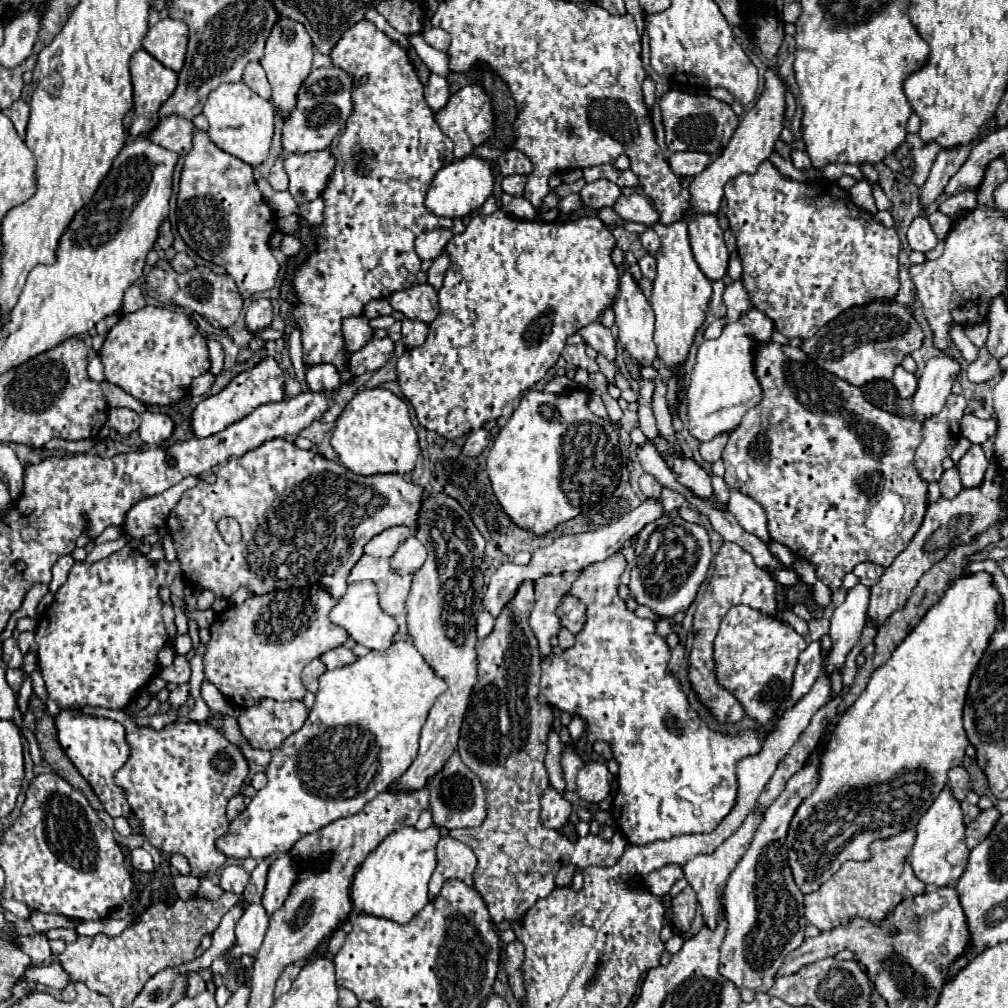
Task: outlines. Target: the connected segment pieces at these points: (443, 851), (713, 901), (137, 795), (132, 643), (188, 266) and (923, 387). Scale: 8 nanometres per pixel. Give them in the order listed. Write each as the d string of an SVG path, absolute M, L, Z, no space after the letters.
M440 838L436 852L438 852L438 866L430 880L430 898L438 896L442 884L450 878L458 878L472 886L476 856L466 844L454 838Z
M756 808L750 812L750 816L746 816L746 820L742 822L742 826L724 842L720 844L712 854L700 854L696 856L694 860L690 860L686 866L684 866L684 876L688 880L688 884L694 888L696 892L696 898L698 902L702 904L702 912L704 912L704 922L714 928L716 926L716 914L722 906L722 896L720 896L720 890L726 886L726 880L728 876L732 874L732 870L736 868L738 860L742 858L742 854L748 850L750 842L752 842L752 836L760 824L760 818L762 818L762 812L758 812Z
M178 720L170 726L164 726L160 732L146 726L126 734L126 740L132 748L132 754L126 766L116 772L116 784L126 790L134 816L146 828L146 840L164 854L186 856L192 876L202 878L208 872L218 870L226 862L226 856L216 850L216 838L228 830L226 804L240 792L240 786L248 776L248 762L242 750L230 744L206 722L196 724L192 720Z
M188 476L180 480L176 486L168 488L166 492L140 500L126 514L124 532L132 538L128 546L90 566L84 562L76 562L68 574L68 580L54 594L54 602L38 618L38 628L36 628L38 668L44 676L50 700L54 700L60 706L60 710L80 710L84 706L122 710L134 700L134 696L142 688L148 686L150 678L154 678L154 674L158 672L156 656L168 640L168 632L160 614L162 600L158 598L158 588L170 586L172 580L182 570L178 562L168 564L166 560L158 560L154 568L152 562L138 552L138 546L142 536L154 534L156 528L164 526L172 506L180 500L182 492L188 488L194 488L196 482L198 482L198 476Z
M178 252L170 262L172 262L172 268L176 272L188 272L188 270L192 270L196 266L194 260L188 254L184 254L184 252Z
M946 354L928 360L922 376L918 378L918 388L912 396L912 410L918 422L928 420L942 410L958 372L960 364Z

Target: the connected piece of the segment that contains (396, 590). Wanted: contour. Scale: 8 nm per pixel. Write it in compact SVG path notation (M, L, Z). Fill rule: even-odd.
M364 554L348 576L348 582L358 582L358 580L372 580L378 586L380 608L386 614L398 616L406 612L406 598L412 576L394 574L388 566L388 558L374 558Z

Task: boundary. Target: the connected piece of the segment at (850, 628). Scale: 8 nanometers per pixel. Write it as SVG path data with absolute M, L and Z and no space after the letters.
M856 584L854 588L848 590L846 600L834 610L830 620L830 638L834 646L826 660L828 674L844 666L846 654L858 642L868 616L868 600L870 588L864 584Z

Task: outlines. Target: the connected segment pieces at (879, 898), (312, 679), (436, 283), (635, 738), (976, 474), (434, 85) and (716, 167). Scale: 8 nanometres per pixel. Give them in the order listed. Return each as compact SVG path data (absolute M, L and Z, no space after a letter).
M906 830L906 832L900 832L898 836L890 836L890 840L876 840L874 844L870 844L870 854L872 854L870 860L842 864L842 868L830 880L826 880L824 884L820 884L818 892L812 892L812 894L804 896L804 916L806 916L806 920L810 924L814 924L818 930L832 930L836 926L844 926L854 916L866 918L866 920L872 920L872 922L880 922L902 900L914 898L914 896L926 892L926 884L922 884L922 880L918 880L914 876L914 870L906 862L908 850L914 846L914 838L916 838L916 830Z
M320 658L312 660L310 664L306 664L304 670L302 670L302 682L304 682L304 686L306 686L310 692L316 694L316 690L318 690L318 676L324 674L324 672L326 672L326 666L322 664Z
M442 252L430 266L428 270L428 282L438 290L442 286L442 280L444 280L444 274L446 274L446 268L450 266L450 258L446 252Z
M616 552L604 562L590 564L574 582L570 594L588 606L588 620L572 648L564 650L560 656L552 654L542 662L538 700L580 716L588 726L590 744L596 740L610 742L614 760L620 764L620 786L610 812L614 820L620 822L626 840L630 844L644 846L656 840L670 840L680 834L712 832L736 802L736 764L744 756L760 752L764 732L774 728L776 718L762 732L746 730L736 736L712 732L690 708L680 682L668 674L666 666L670 660L670 648L666 640L656 634L656 624L652 620L638 618L626 608L624 600L618 598L618 584L624 568L626 560Z
M972 446L964 458L958 462L958 470L960 470L960 480L964 488L976 488L978 484L982 484L984 474L988 468L988 458L984 456L980 446Z
M430 74L430 82L426 84L426 102L428 106L438 112L440 108L446 106L450 98L450 90L448 90L448 82L446 78L438 76L438 74Z
M770 68L766 70L764 80L766 80L764 92L760 94L756 106L742 116L740 126L736 128L730 144L722 150L720 158L714 158L712 164L704 172L700 172L698 176L694 176L694 180L690 184L692 212L696 212L696 214L716 214L718 208L720 208L724 184L728 180L736 178L742 172L754 174L756 168L758 168L758 164L772 154L774 142L780 138L780 132L782 132L782 122L784 122L784 112L786 112L786 100L784 100L786 86L784 86L782 78L778 76L778 72L774 72Z

